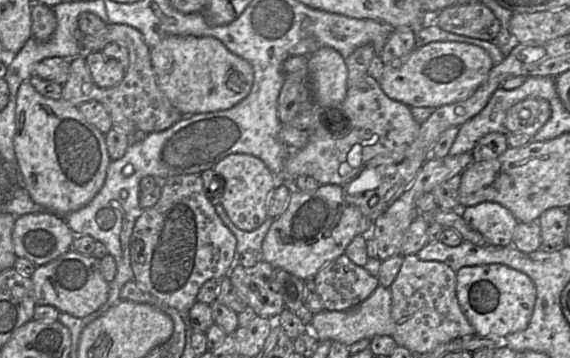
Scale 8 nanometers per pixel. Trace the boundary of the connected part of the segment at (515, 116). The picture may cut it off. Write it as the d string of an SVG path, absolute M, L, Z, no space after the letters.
M526 99L507 111L505 130L508 133L523 133L532 138L550 117L551 106L547 100Z

